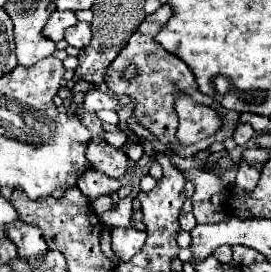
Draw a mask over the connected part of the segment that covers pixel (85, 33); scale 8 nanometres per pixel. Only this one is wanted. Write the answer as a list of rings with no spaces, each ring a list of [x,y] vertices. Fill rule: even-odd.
[[[76,23],[74,27],[70,27],[70,31],[66,31],[64,39],[72,47],[86,47],[92,39],[90,23]]]

